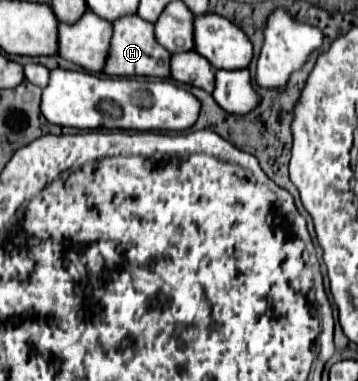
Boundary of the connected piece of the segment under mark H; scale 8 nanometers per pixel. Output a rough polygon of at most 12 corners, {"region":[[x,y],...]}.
{"region":[[113,22],[105,74],[169,78],[153,24]]}

